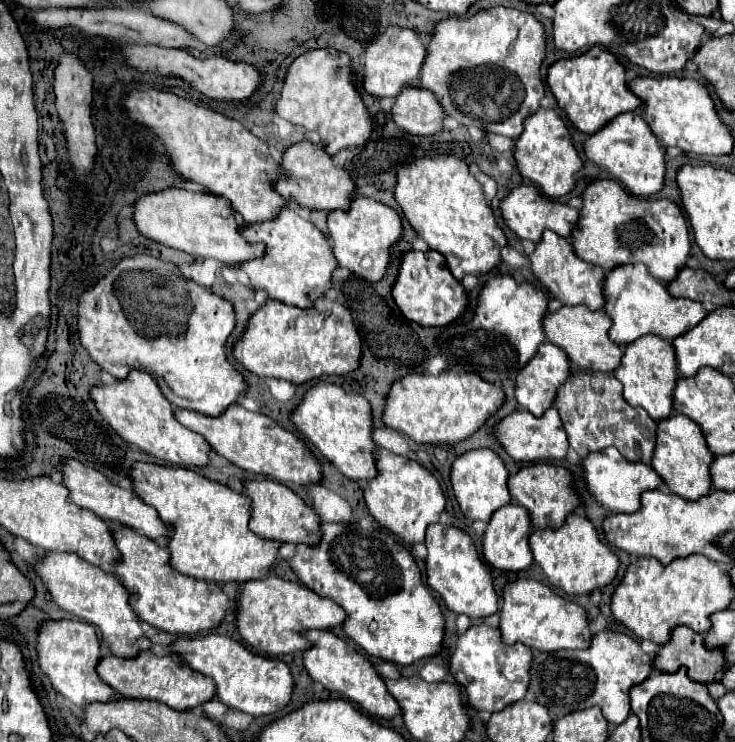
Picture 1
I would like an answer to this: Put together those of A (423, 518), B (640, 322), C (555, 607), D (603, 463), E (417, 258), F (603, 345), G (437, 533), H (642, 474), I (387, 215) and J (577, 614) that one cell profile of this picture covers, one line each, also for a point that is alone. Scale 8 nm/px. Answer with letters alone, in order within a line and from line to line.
A
B
C J
D H
E
F
G
I

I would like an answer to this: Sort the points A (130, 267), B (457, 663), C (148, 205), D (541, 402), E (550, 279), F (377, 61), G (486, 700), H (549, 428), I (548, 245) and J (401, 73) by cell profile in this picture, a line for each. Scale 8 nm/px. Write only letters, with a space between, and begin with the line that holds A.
A
B G
C
D
E I
F J
H

